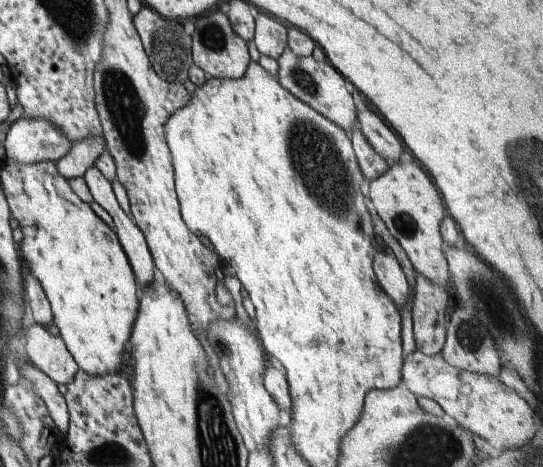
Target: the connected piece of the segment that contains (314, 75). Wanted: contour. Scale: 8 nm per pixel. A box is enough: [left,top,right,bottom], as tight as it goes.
[278,47,358,133]

